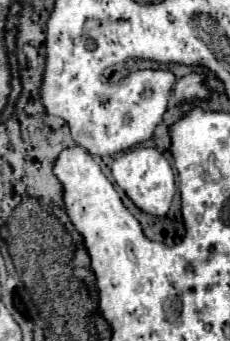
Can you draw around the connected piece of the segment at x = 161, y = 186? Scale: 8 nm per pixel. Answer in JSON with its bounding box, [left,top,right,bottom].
[113,148,175,216]

